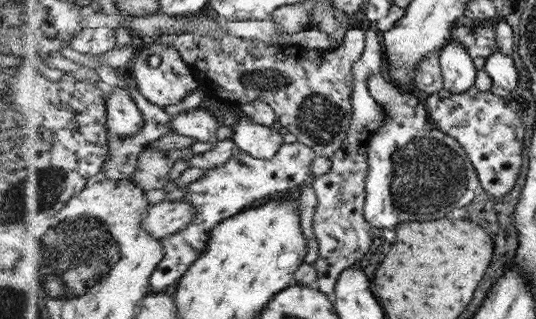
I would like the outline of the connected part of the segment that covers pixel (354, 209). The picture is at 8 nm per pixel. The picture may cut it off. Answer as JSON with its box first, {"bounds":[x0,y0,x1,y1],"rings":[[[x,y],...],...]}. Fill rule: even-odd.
{"bounds":[311,24,386,295],"rings":[[[366,24],[365,48],[357,62],[353,63],[355,74],[353,94],[351,95],[352,118],[349,130],[341,142],[341,146],[333,153],[329,172],[315,178],[311,183],[317,196],[317,209],[313,215],[313,232],[319,242],[317,261],[312,265],[317,274],[316,289],[326,295],[332,294],[341,272],[358,265],[360,259],[369,252],[371,246],[371,224],[364,217],[366,199],[365,181],[369,166],[367,149],[370,138],[383,123],[383,109],[371,96],[367,80],[373,74],[381,74],[381,65],[386,60],[381,34],[375,26]]]}

